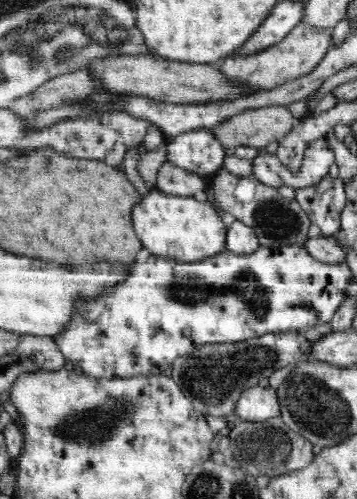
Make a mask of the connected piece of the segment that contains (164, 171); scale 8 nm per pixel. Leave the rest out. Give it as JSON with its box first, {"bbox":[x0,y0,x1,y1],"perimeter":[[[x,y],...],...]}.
{"bbox":[154,160,209,197],"perimeter":[[[166,160],[159,167],[154,189],[170,196],[192,197],[193,193],[204,191],[209,179],[203,174],[181,169],[172,160]]]}

